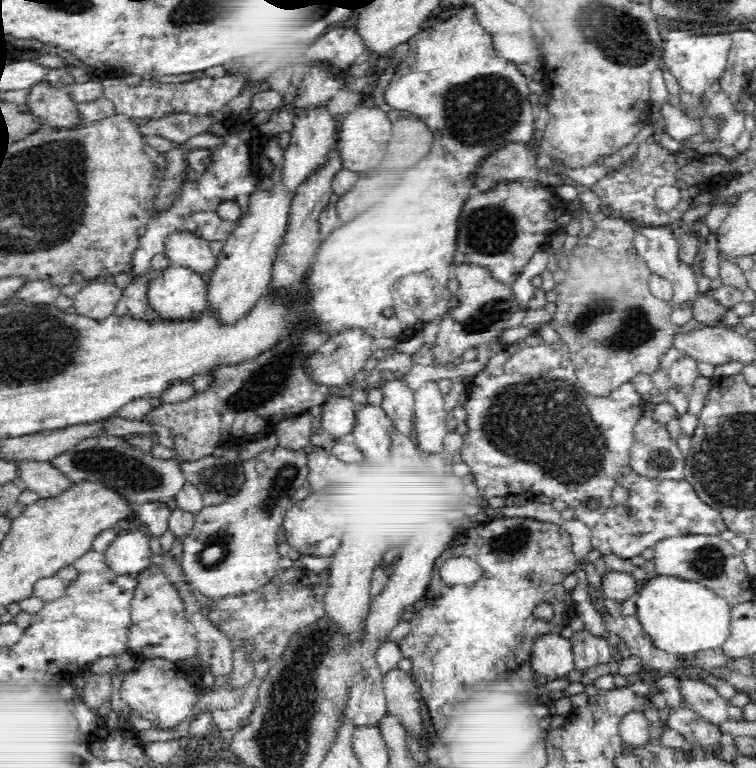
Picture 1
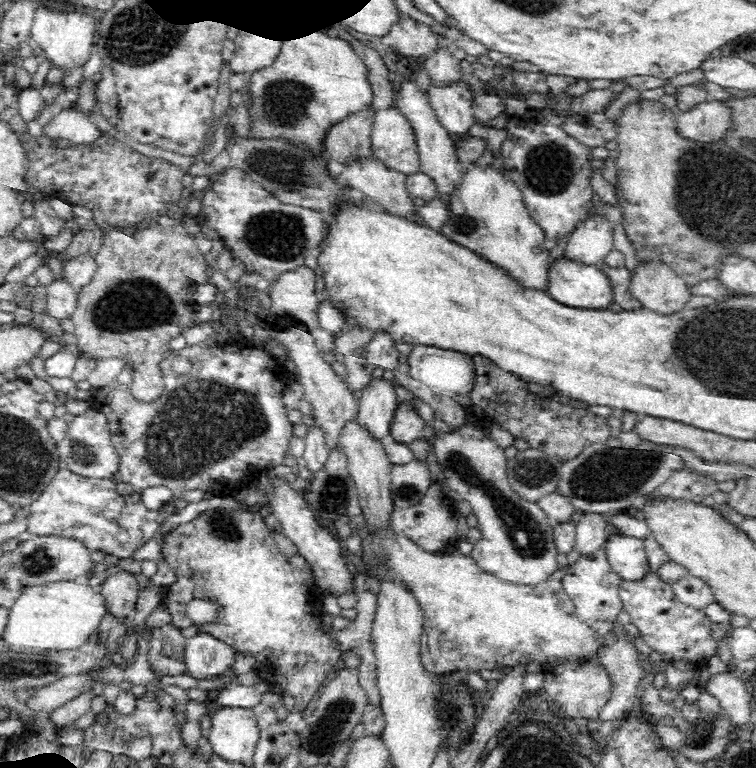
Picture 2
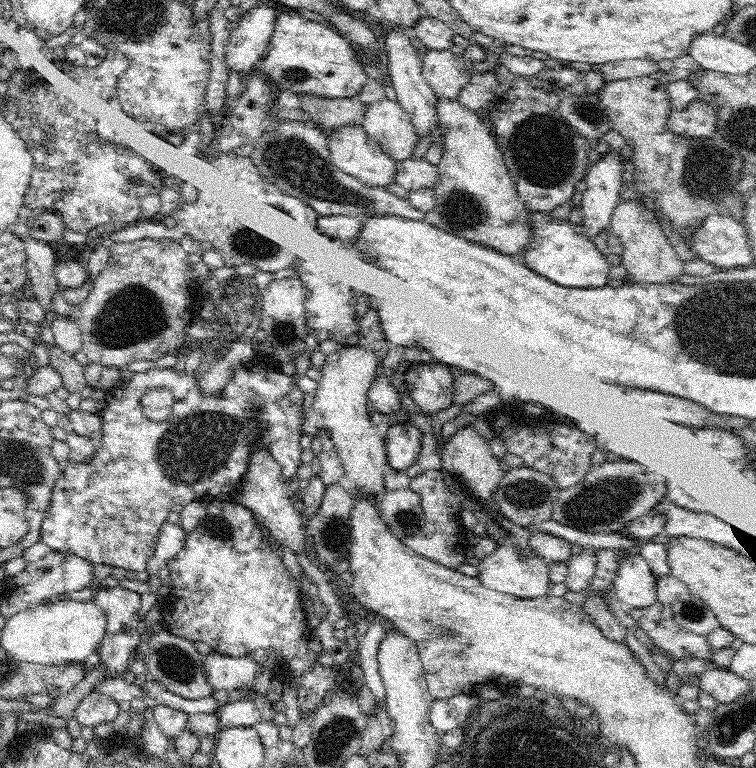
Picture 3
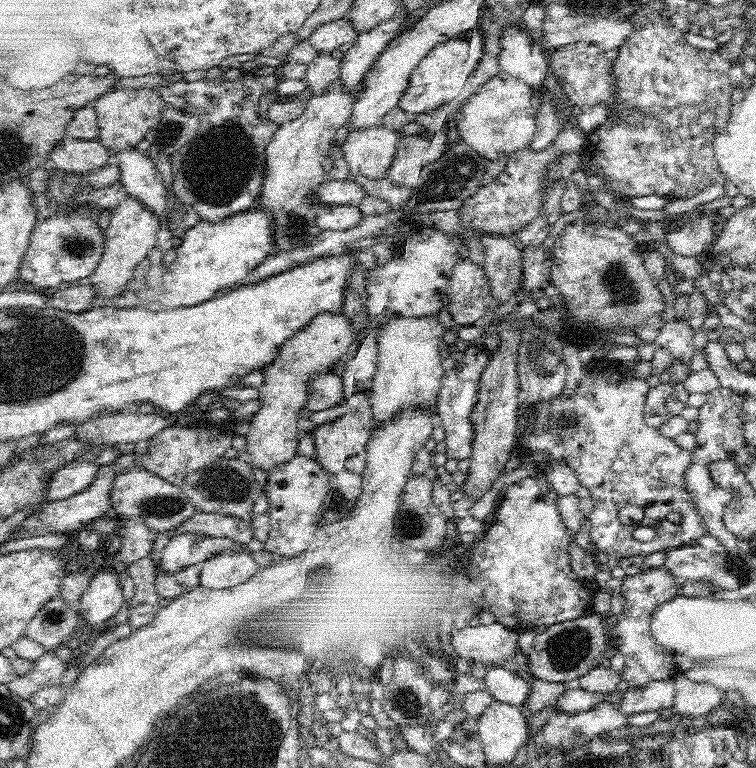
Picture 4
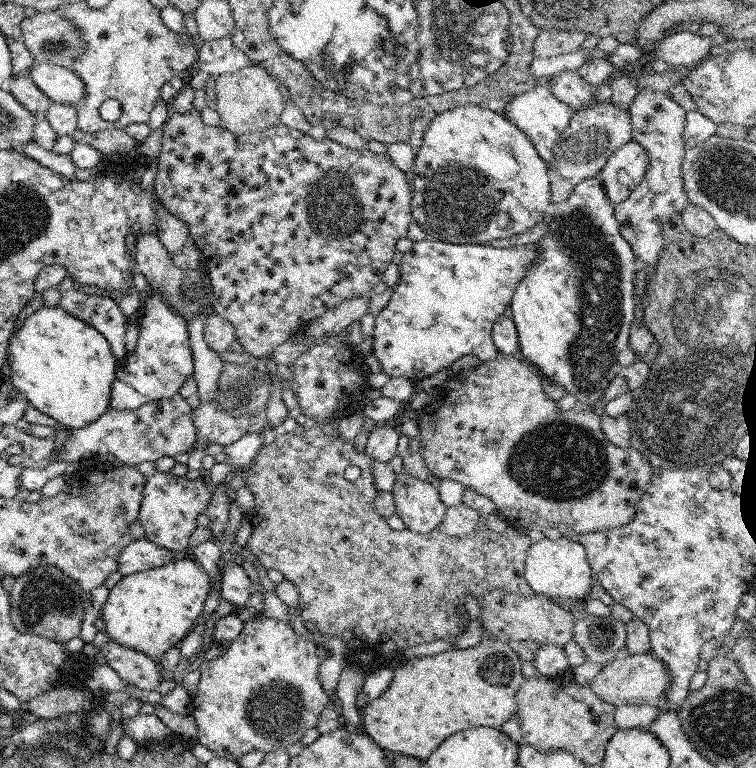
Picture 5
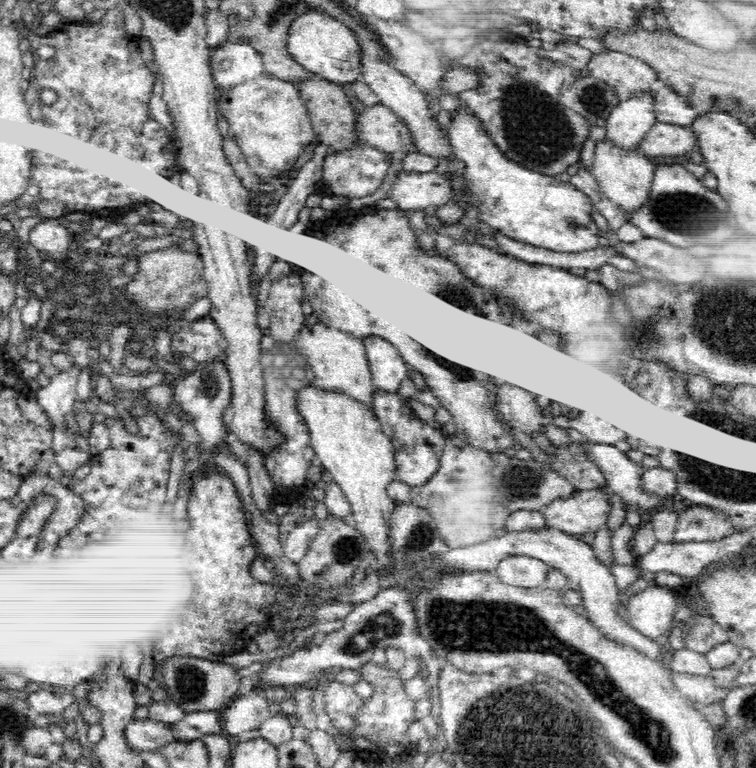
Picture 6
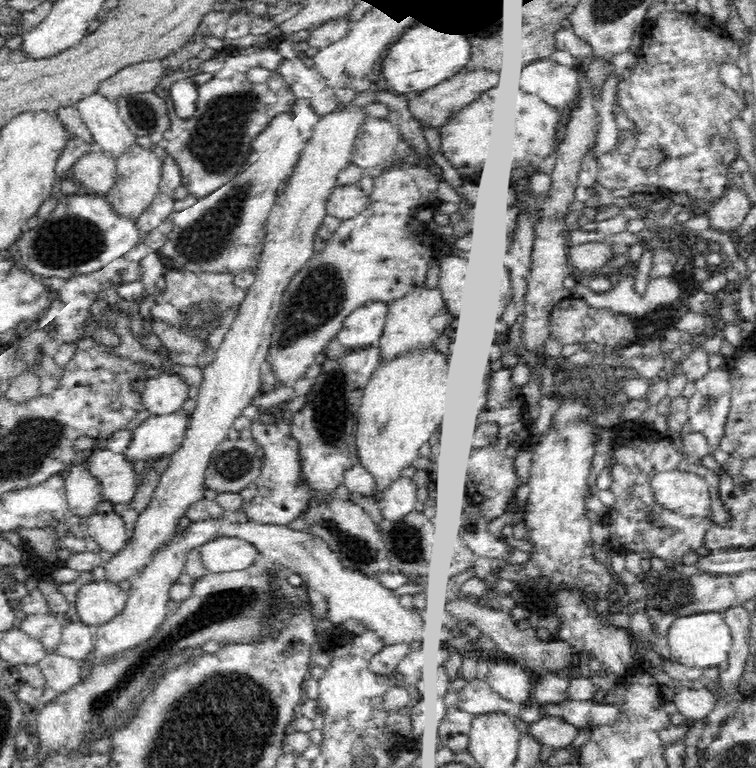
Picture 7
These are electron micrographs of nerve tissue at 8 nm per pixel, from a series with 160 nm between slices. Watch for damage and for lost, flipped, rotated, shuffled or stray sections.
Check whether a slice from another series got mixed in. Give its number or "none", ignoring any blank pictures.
5

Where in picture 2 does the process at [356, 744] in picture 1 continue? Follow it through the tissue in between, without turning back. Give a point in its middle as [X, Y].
[368, 758]

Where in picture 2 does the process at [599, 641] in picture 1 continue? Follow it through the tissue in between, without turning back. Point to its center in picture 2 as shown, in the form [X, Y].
[166, 646]

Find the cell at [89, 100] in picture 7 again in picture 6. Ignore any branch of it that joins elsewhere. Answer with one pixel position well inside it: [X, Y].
[625, 125]

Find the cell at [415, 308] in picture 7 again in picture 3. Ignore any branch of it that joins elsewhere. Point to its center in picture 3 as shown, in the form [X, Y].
[339, 406]

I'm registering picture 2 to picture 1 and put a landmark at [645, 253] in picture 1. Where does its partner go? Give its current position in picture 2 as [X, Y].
[100, 249]

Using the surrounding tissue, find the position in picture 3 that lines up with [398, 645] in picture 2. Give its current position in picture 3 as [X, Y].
[396, 668]

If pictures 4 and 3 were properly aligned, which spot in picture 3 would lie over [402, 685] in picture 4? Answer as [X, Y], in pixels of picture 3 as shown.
[343, 714]

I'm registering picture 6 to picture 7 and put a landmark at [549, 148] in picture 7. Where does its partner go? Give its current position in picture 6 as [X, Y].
[229, 141]

